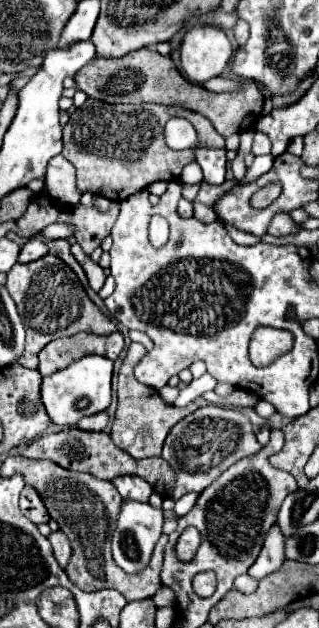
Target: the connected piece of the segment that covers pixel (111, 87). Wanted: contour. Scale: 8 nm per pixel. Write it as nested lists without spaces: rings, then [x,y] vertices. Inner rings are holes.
[[[139,49],[123,55],[121,59],[105,59],[95,57],[87,67],[79,69],[73,77],[77,89],[81,89],[87,97],[99,99],[105,103],[161,103],[161,105],[179,105],[183,109],[191,109],[207,117],[213,127],[223,135],[229,137],[233,133],[247,131],[263,111],[263,95],[253,81],[247,81],[245,87],[237,91],[223,91],[213,93],[203,89],[201,85],[189,83],[175,67],[171,57],[165,57],[151,49]]]

